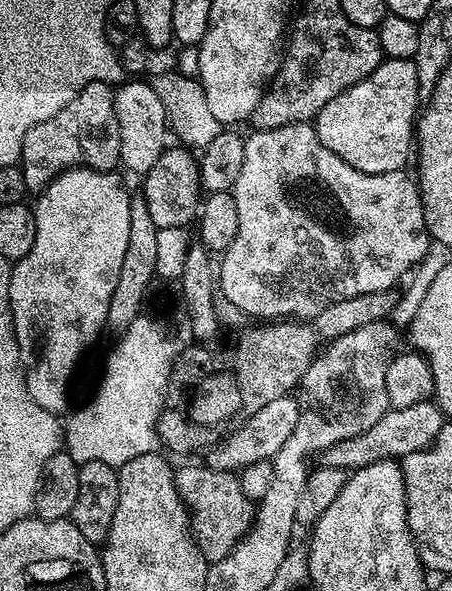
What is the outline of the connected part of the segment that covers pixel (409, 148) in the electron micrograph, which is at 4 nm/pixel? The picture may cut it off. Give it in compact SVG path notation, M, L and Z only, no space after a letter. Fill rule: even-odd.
M384 59L383 63L373 70L361 82L349 86L333 102L326 104L313 121L317 138L337 158L365 174L385 174L406 169L407 155L413 152L413 131L417 126L417 113L421 108L419 79L414 59Z

